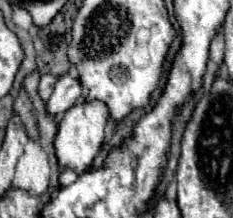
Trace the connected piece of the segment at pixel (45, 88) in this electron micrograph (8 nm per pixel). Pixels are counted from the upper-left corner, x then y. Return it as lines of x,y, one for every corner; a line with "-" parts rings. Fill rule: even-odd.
50,73
40,77
40,87
38,87
38,91
40,91
40,97
42,97
44,101
50,97
50,93
52,93
52,89
54,89
54,83
56,83
56,77
50,75

